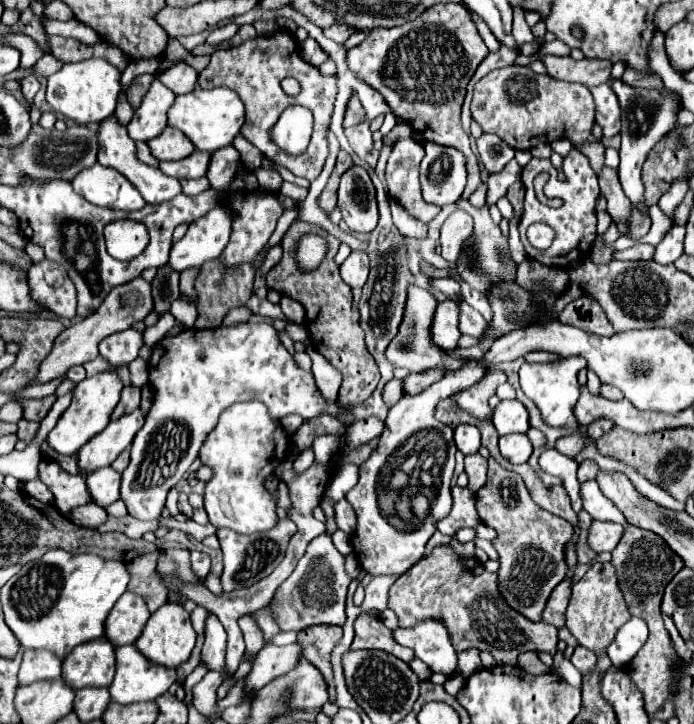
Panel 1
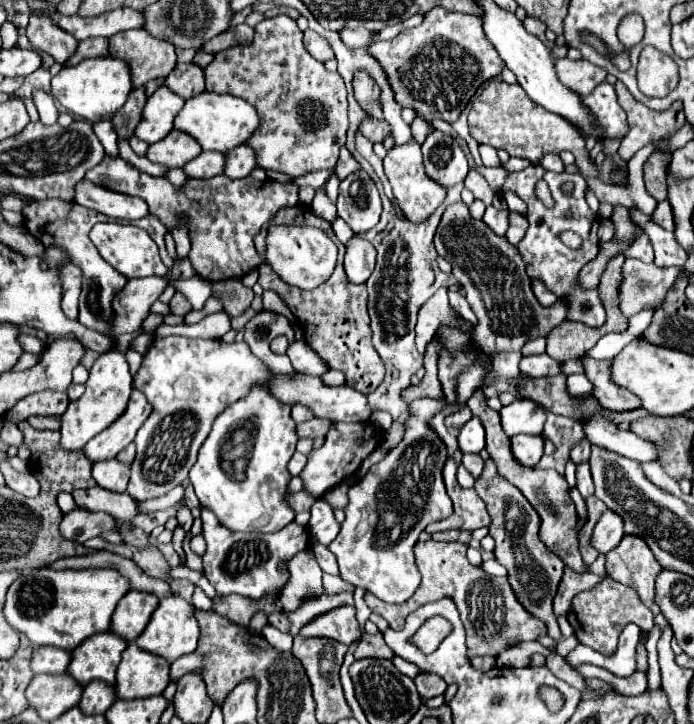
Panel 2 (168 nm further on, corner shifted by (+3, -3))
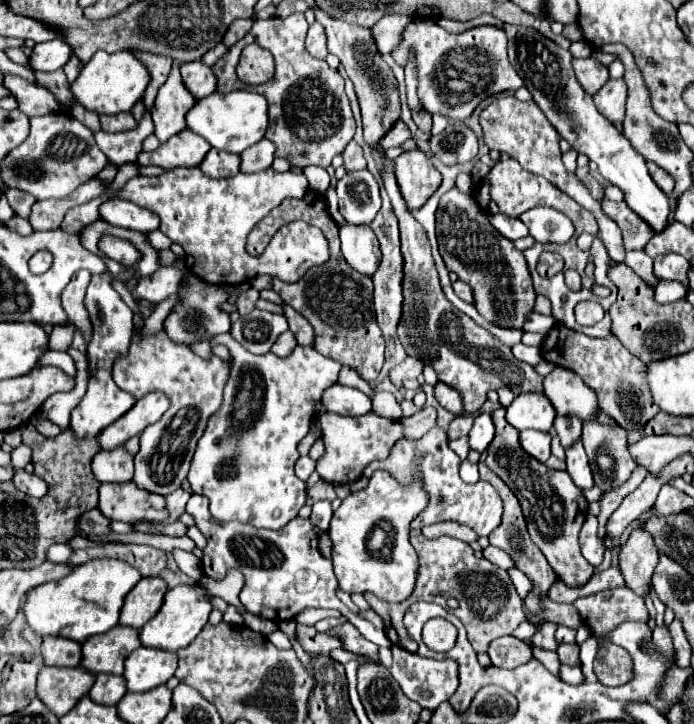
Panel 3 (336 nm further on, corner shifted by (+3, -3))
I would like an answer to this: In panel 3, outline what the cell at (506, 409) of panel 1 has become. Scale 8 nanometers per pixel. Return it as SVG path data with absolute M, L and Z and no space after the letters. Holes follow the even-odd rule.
M521 393L507 407L507 421L517 429L549 431L555 419L555 409L545 393Z

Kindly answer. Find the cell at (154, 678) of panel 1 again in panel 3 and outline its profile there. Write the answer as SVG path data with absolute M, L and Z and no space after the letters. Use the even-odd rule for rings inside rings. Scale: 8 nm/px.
M139 647L125 661L127 689L141 693L167 683L177 669L177 653Z

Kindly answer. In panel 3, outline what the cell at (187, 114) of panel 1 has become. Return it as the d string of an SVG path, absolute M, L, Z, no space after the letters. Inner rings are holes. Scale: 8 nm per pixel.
M251 89L231 91L231 93L211 93L205 99L199 99L187 113L187 127L197 135L205 137L211 147L223 149L229 153L243 153L247 147L259 143L265 137L269 127L267 99Z

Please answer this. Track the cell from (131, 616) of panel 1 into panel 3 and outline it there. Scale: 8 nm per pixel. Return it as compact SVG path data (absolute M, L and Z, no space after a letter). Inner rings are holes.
M143 577L135 585L133 593L125 597L119 623L141 629L161 609L167 589L169 587L161 577Z

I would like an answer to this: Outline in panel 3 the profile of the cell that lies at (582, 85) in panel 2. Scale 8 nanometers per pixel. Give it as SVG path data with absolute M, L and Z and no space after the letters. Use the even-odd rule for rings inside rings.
M593 57L575 59L573 61L573 69L577 73L577 79L585 87L585 91L591 93L591 95L595 95L609 79L607 67L603 63L599 63L597 59L593 59Z

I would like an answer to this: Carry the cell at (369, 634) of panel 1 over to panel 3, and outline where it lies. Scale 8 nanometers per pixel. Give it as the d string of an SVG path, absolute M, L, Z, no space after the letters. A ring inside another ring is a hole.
M334 649L332 650L329 655L336 661L340 663L347 663L347 661L357 660L360 664L367 662L365 657L357 656L345 649Z

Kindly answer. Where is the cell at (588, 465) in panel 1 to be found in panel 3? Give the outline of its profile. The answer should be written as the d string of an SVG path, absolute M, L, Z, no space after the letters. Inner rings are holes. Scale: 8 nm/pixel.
M557 415L555 429L563 447L569 447L581 437L581 419L577 415Z

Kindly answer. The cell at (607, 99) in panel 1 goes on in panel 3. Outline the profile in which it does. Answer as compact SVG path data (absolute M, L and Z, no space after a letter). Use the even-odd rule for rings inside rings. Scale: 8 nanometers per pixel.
M609 79L595 95L597 109L615 125L621 125L625 117L625 99L627 99L627 83L625 79Z

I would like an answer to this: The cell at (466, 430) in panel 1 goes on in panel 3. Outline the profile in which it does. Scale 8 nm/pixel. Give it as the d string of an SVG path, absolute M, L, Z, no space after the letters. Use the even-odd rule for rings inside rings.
M481 413L475 417L475 425L469 433L469 445L475 451L485 451L489 447L489 443L493 441L495 435L495 425L493 425L493 417L491 413Z

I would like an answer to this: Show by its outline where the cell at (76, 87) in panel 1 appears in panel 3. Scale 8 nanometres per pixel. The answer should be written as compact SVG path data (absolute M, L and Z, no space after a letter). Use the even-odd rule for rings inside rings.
M99 51L93 55L93 59L83 67L77 81L71 83L73 97L89 111L93 113L105 113L105 115L117 115L123 111L129 111L137 101L141 101L147 85L149 85L149 71L147 67L131 53L131 51L117 51L117 53L105 53Z

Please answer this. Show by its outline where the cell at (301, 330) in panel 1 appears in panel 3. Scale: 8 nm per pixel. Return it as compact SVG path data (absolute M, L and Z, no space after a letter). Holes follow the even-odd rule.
M287 331L285 335L281 335L281 337L275 341L275 345L271 347L271 351L273 351L275 355L279 355L279 357L285 357L285 355L289 355L295 347L297 347L297 341L295 341L293 333Z

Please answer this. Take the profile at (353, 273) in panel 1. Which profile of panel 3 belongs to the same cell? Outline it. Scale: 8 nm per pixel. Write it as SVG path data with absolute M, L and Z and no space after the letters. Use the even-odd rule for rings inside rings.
M341 225L339 227L341 237L341 253L345 261L357 269L363 275L373 275L379 261L379 241L369 225Z

